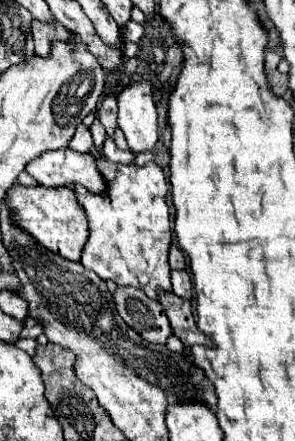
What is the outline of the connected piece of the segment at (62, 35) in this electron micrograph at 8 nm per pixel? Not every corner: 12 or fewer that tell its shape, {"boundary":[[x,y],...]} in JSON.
{"boundary":[[33,21],[35,53],[51,55],[53,41],[71,41],[71,31],[59,23]]}

